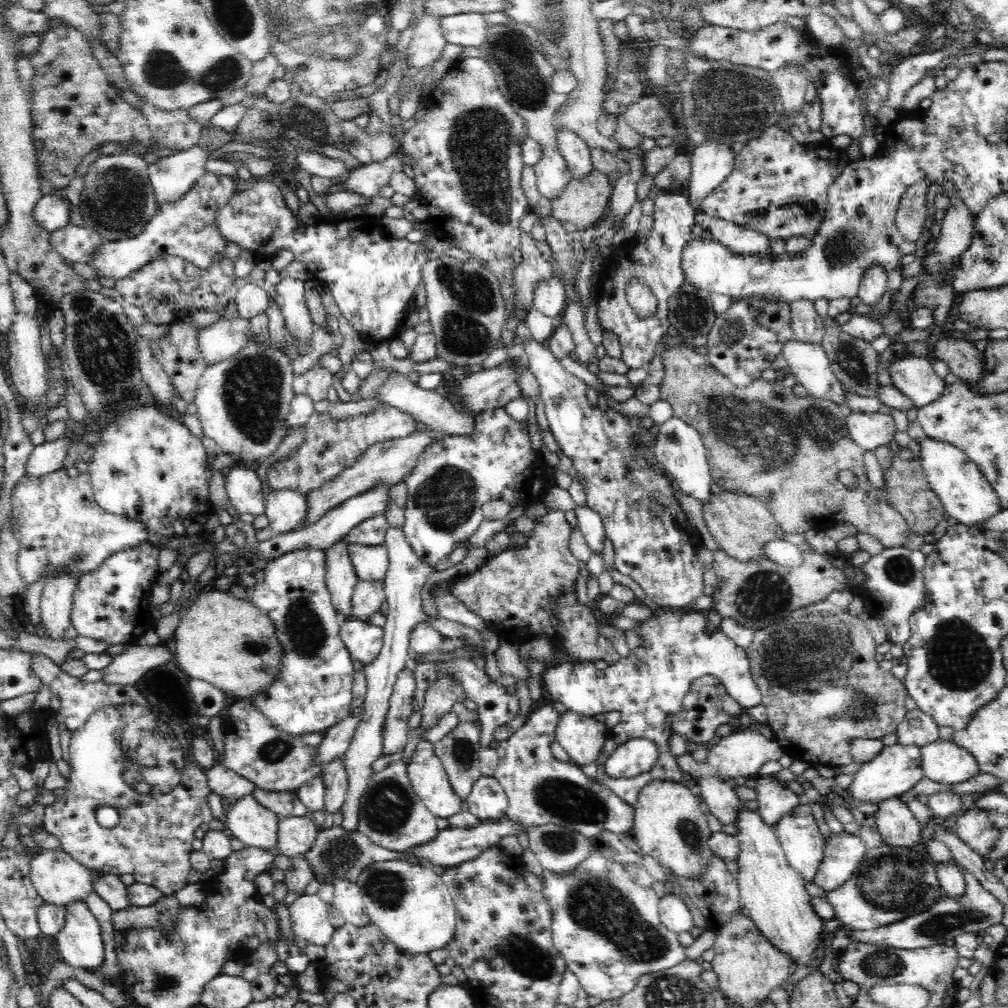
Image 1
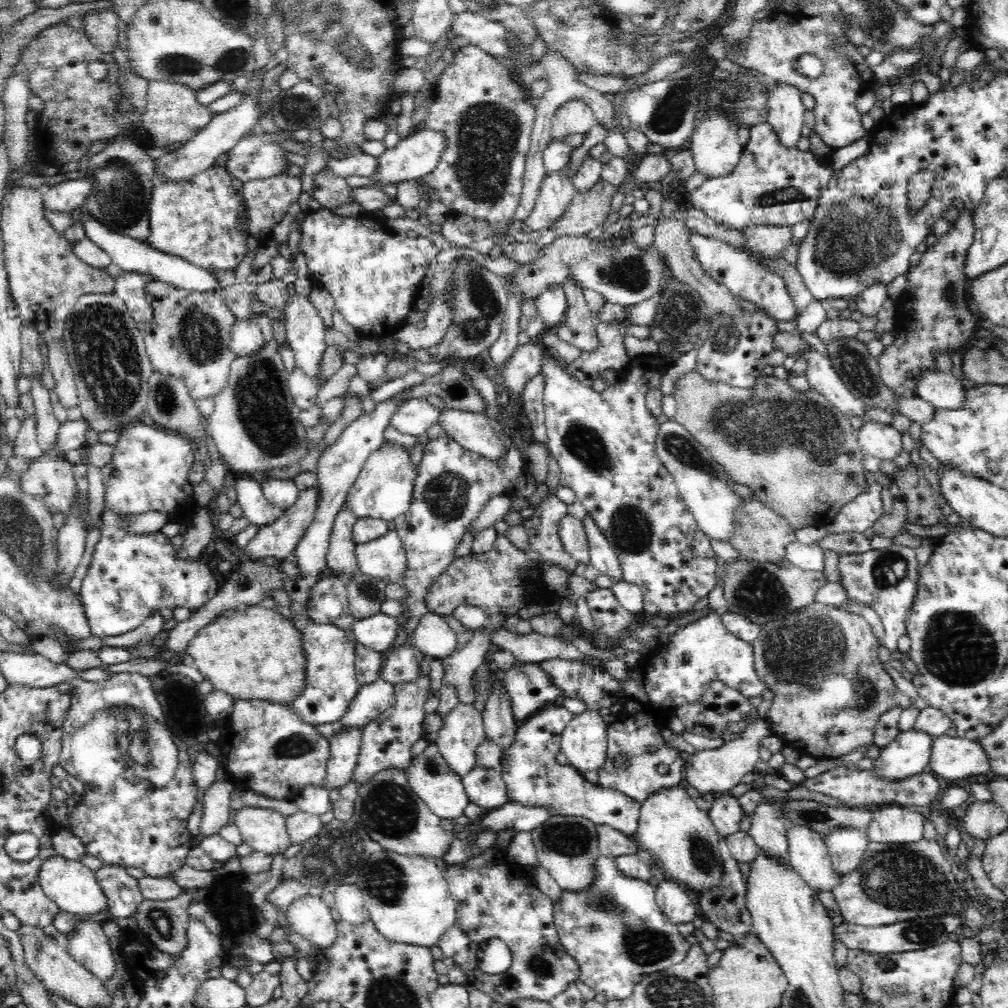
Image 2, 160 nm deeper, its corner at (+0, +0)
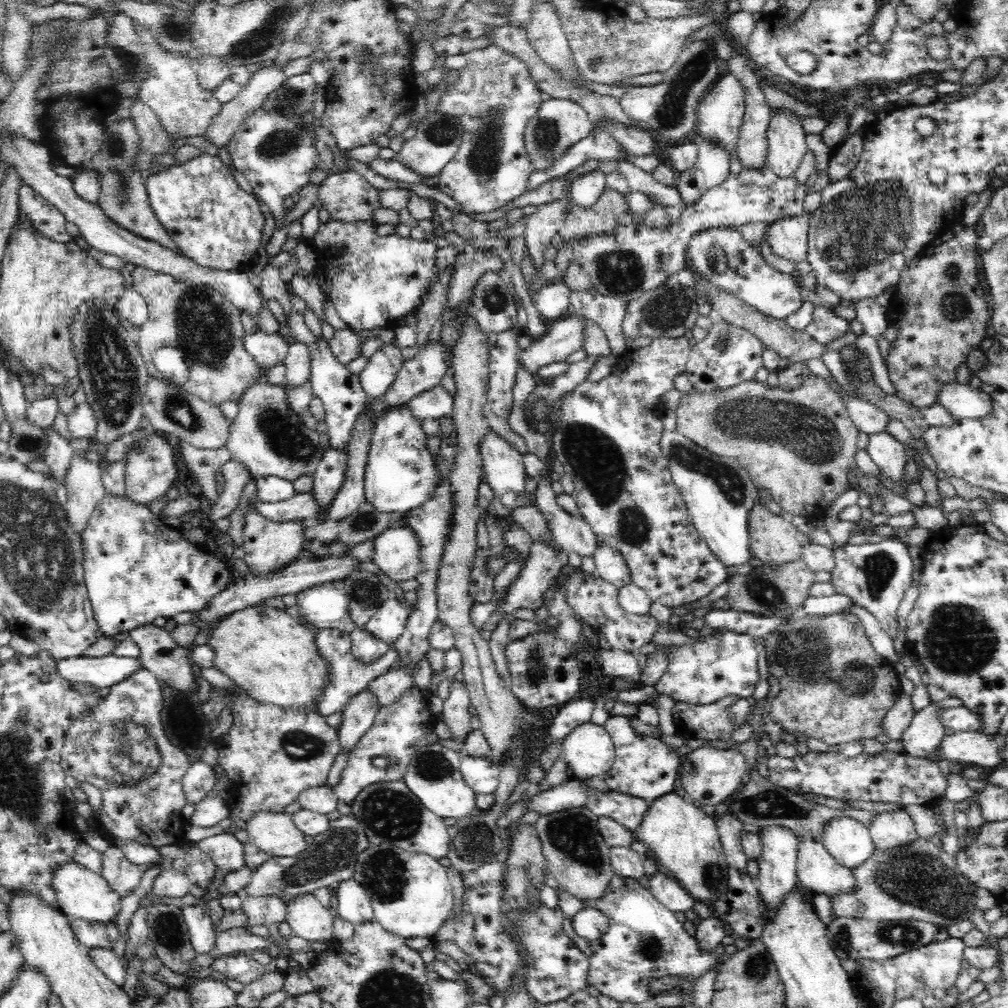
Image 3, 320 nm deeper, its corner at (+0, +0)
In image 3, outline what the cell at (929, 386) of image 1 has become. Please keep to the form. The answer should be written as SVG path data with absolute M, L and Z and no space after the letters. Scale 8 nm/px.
M947 383L939 393L940 406L944 406L955 420L980 419L991 414L993 401L987 388L974 388L969 384Z

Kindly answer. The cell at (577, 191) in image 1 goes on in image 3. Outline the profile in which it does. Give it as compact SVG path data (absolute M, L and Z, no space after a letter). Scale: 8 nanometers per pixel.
M606 188L600 194L600 198L592 206L588 206L588 208L573 204L569 213L565 215L563 226L558 233L563 242L582 240L584 236L592 236L594 234L604 234L604 232L610 232L610 230L618 228L621 225L618 223L618 218L622 217L626 212L629 212L626 197L616 190Z

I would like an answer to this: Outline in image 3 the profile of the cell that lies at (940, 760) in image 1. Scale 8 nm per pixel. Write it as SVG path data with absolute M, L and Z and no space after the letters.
M964 731L945 735L938 746L938 758L963 765L995 768L1001 763L999 743L994 736L982 731Z

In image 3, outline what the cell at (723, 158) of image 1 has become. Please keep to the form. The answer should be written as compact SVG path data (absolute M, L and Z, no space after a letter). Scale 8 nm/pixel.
M727 73L723 77L718 78L706 90L704 100L700 101L697 106L697 120L698 129L696 135L712 141L714 145L720 145L730 153L730 174L737 176L742 170L743 166L736 156L736 141L738 140L738 133L740 125L743 121L743 116L746 110L744 104L744 87L738 81L736 76L732 73Z

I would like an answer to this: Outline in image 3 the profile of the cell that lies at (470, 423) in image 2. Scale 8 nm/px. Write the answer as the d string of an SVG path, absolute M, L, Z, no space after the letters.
M490 431L480 446L484 463L484 480L506 509L529 505L530 493L526 492L526 471L523 455L505 439Z

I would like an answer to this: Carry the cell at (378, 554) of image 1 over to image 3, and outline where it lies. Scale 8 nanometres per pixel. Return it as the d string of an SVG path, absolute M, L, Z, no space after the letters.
M400 525L388 527L373 540L374 564L396 582L404 582L418 576L422 572L420 561L420 541L414 529Z

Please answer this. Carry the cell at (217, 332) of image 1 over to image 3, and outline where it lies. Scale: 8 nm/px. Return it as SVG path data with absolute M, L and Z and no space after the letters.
M257 330L244 336L246 351L266 369L284 363L290 343L291 340L289 340L285 331L268 334Z

